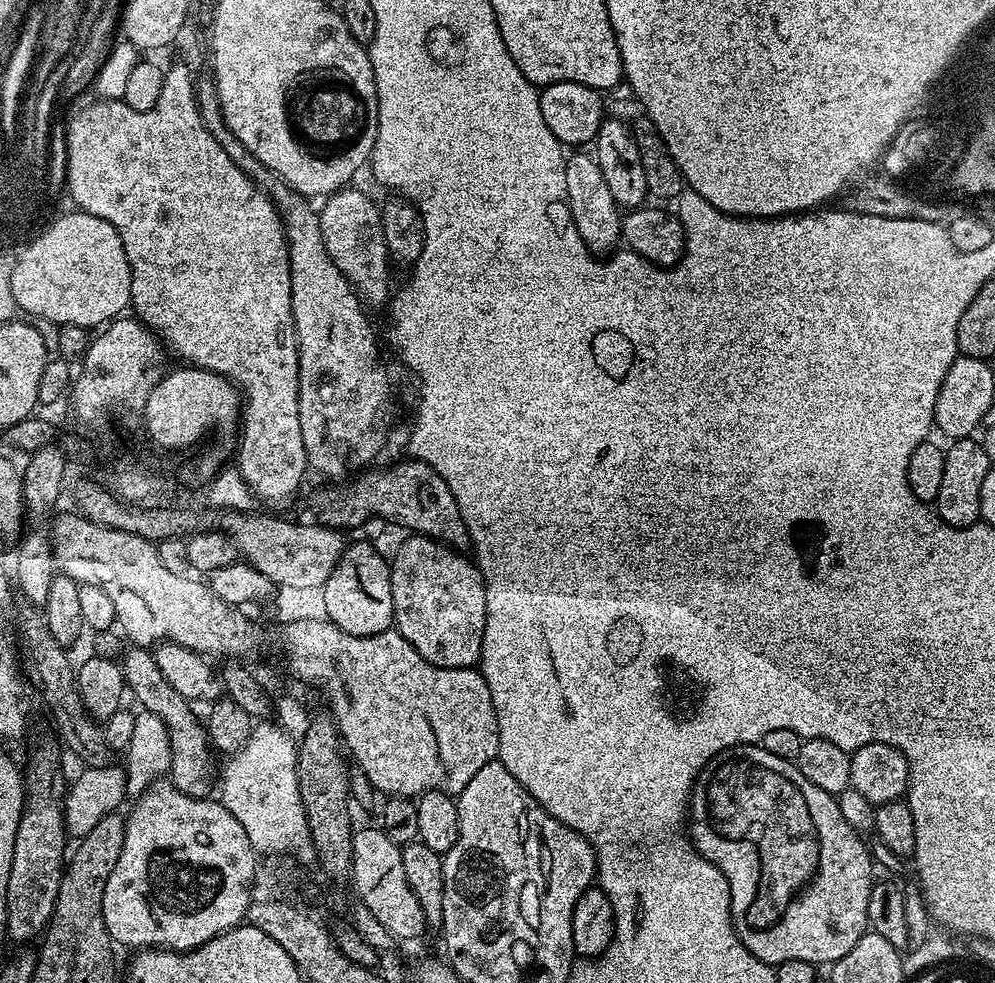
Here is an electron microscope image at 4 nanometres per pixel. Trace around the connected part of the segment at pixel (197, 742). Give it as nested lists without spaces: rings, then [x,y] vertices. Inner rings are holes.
[[[133,645],[128,648],[124,658],[120,660],[125,685],[129,693],[133,693],[138,700],[138,706],[158,716],[168,730],[171,746],[171,764],[168,771],[170,782],[188,797],[207,799],[214,790],[216,768],[214,772],[212,746],[203,721],[197,718],[192,710],[193,705],[166,681],[162,670],[158,668],[155,655],[147,647]]]

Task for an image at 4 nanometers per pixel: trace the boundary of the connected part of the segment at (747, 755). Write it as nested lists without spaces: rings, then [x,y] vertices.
[[[740,744],[736,748],[722,750],[715,760],[706,762],[706,766],[697,774],[692,784],[690,824],[691,820],[690,839],[696,851],[705,856],[711,864],[718,866],[718,870],[722,870],[722,874],[727,878],[732,899],[732,925],[736,927],[738,938],[744,943],[746,950],[754,954],[754,958],[773,966],[795,960],[817,966],[831,966],[838,958],[842,958],[842,954],[848,953],[854,947],[854,942],[858,942],[864,932],[869,931],[867,907],[874,883],[874,861],[869,852],[869,845],[865,837],[852,829],[845,818],[842,818],[837,797],[831,796],[826,790],[818,790],[814,782],[806,782],[806,778],[802,778],[793,761],[778,758],[775,754],[770,754],[770,750],[755,744]]]

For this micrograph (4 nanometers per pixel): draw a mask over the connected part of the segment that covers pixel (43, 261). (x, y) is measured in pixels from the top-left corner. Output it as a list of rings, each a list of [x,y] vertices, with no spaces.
[[[79,210],[69,214],[60,214],[56,220],[47,226],[28,245],[23,247],[15,257],[11,272],[11,289],[17,307],[26,312],[29,317],[42,317],[55,325],[72,324],[83,328],[110,322],[119,317],[131,303],[129,262],[121,236],[114,226],[104,219],[89,212]]]

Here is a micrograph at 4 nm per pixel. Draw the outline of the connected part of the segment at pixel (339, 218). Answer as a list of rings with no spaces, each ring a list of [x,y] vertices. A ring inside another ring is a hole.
[[[345,186],[332,193],[323,201],[324,209],[319,209],[322,242],[338,270],[356,289],[357,296],[365,305],[384,304],[390,300],[388,292],[388,247],[382,230],[380,208],[356,186]]]

